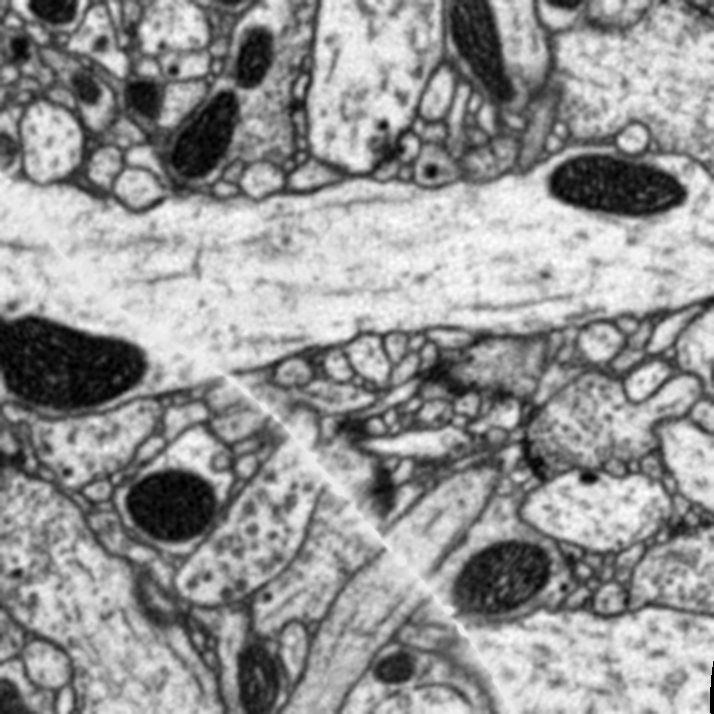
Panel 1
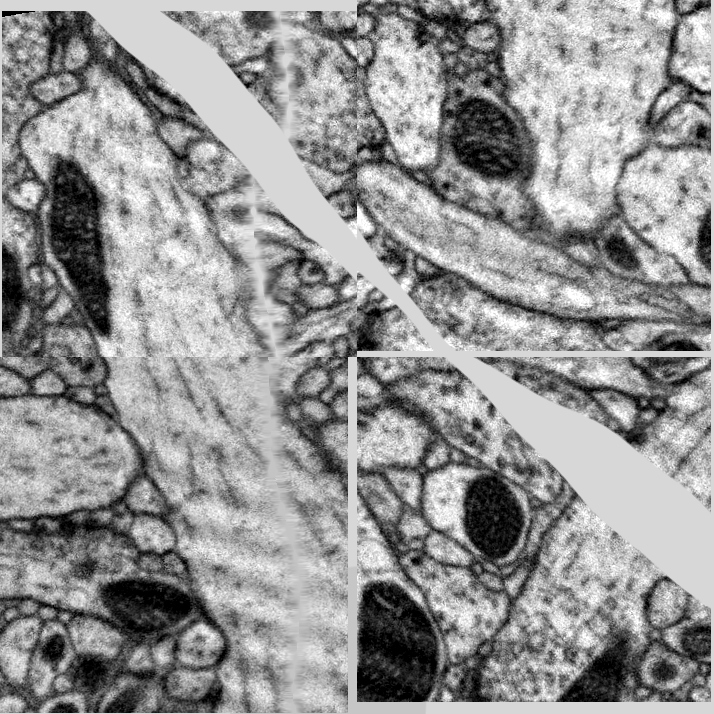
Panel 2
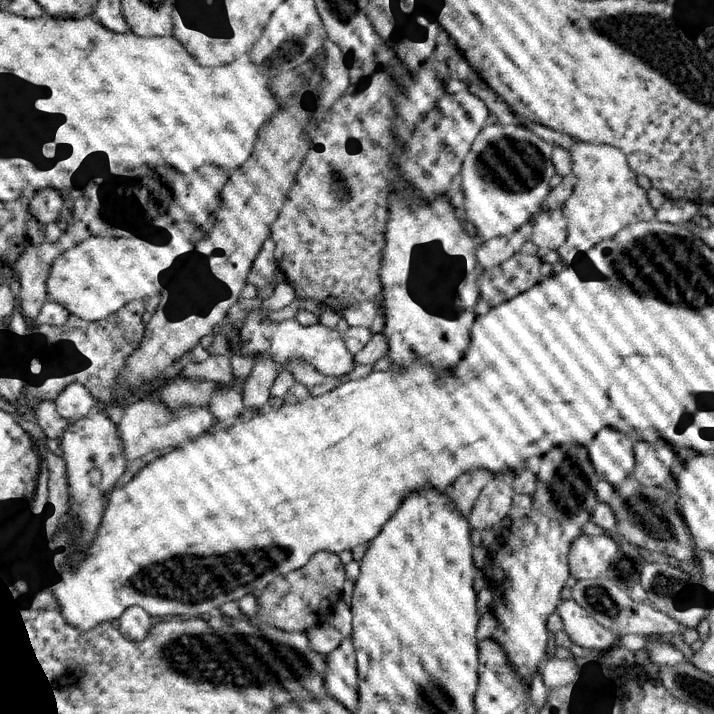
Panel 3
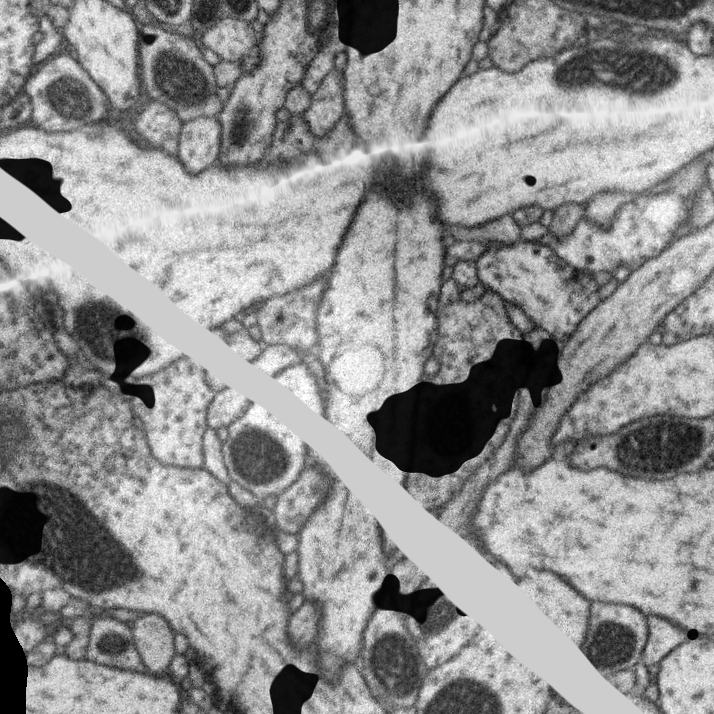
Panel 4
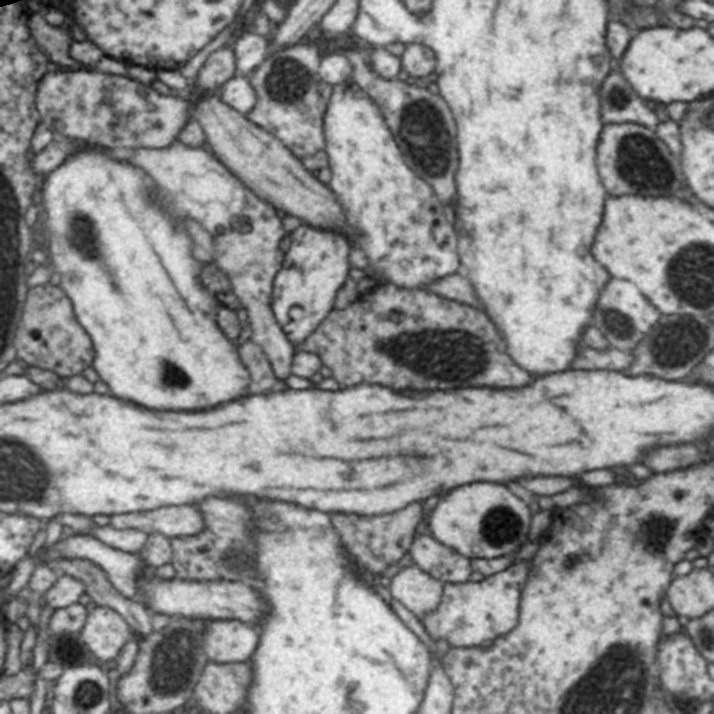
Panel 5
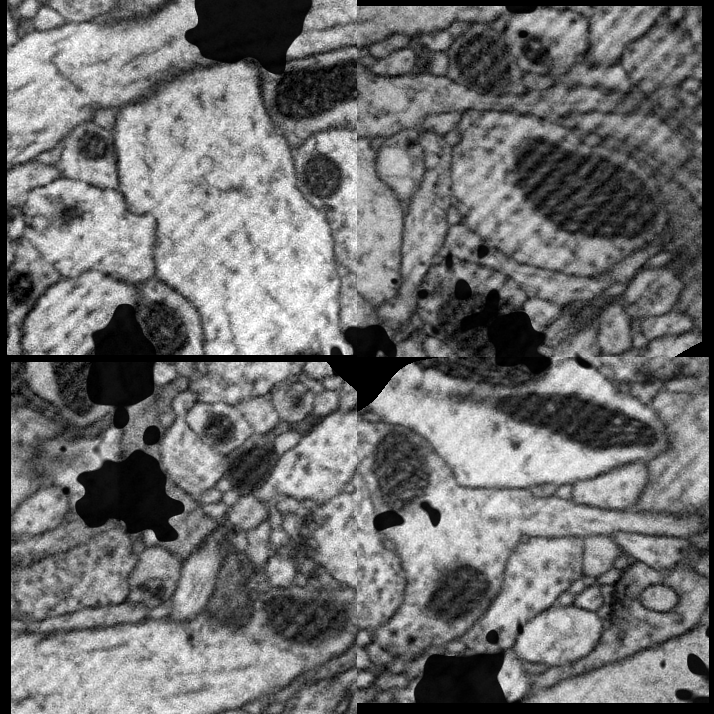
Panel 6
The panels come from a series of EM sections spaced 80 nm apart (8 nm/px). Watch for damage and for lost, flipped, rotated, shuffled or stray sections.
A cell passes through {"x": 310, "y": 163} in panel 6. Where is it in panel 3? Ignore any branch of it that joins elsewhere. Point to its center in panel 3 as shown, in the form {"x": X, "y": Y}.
{"x": 92, "y": 279}

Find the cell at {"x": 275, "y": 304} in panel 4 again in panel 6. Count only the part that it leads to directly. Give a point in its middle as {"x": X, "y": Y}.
{"x": 633, "y": 629}

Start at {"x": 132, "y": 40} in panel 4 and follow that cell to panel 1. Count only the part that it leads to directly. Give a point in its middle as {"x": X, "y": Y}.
{"x": 54, "y": 143}

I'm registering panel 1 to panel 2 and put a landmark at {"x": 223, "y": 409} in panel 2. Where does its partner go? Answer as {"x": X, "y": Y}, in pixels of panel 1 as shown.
{"x": 361, "y": 286}

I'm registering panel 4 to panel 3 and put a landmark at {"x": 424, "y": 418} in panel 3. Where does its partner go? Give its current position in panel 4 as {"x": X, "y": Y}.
{"x": 402, "y": 188}

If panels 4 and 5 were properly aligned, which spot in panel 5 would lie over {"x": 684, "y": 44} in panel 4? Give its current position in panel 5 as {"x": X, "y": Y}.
{"x": 35, "y": 181}

